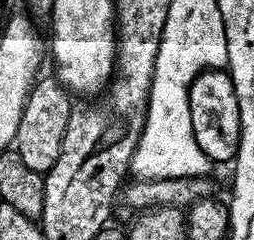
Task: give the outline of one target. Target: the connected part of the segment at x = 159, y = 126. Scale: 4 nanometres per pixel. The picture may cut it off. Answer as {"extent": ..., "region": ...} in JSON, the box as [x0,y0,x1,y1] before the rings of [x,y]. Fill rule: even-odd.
{"extent":[130,73,212,179],"region":[[[155,73],[146,106],[146,124],[130,162],[130,171],[139,179],[201,179],[209,176],[212,160],[194,136],[190,112],[190,87],[195,76]]]}

